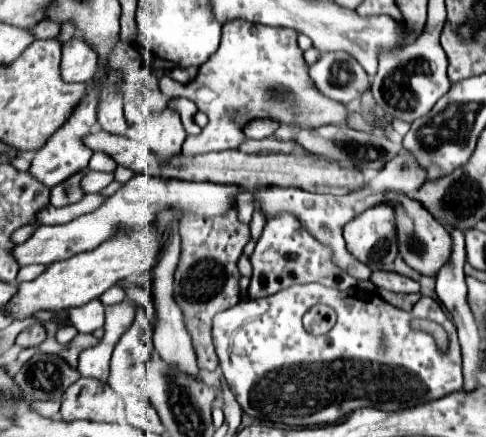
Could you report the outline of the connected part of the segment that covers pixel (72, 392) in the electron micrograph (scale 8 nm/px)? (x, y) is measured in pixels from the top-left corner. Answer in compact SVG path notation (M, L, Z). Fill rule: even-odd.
M80 377L62 395L60 417L64 421L116 421L116 393L96 379Z

